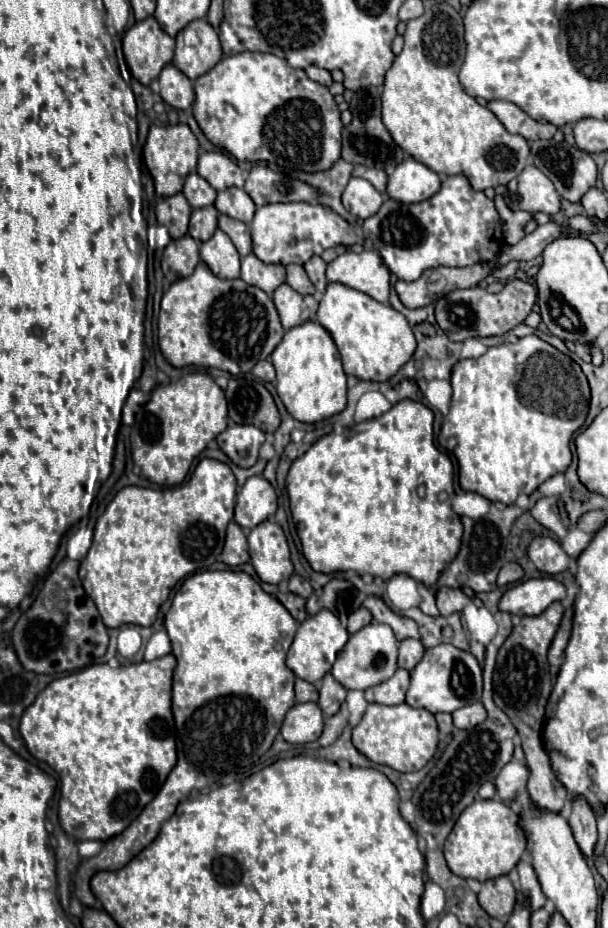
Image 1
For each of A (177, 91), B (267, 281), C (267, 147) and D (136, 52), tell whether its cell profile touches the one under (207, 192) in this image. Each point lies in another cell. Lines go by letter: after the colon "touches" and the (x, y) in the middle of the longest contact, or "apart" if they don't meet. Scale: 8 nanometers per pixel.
A: apart
B: apart
C: apart
D: apart

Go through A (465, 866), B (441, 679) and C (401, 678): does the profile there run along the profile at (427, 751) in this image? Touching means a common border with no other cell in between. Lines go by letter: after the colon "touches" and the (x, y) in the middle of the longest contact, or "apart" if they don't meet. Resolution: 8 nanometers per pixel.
A: apart
B: touches (419, 708)
C: touches (386, 704)

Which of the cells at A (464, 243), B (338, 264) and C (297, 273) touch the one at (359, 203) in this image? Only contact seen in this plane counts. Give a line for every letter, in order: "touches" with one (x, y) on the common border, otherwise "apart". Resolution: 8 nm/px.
A: touches (377, 211)
B: apart
C: apart

